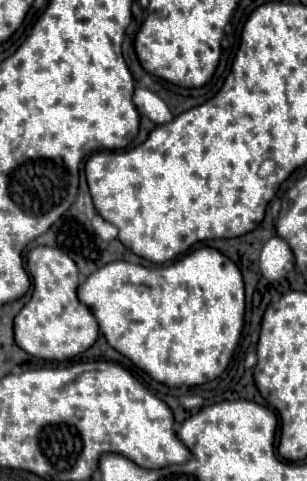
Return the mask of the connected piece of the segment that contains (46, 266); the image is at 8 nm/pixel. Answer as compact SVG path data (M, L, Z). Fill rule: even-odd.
M34 247L28 253L28 271L34 279L32 299L22 307L14 319L16 343L30 355L46 361L68 361L86 349L90 349L98 339L98 323L90 309L78 299L78 267L60 249L54 247Z

